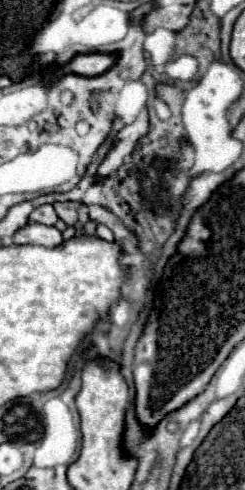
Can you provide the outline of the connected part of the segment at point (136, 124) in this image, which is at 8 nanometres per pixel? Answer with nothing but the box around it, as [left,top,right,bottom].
[95,109,149,183]

